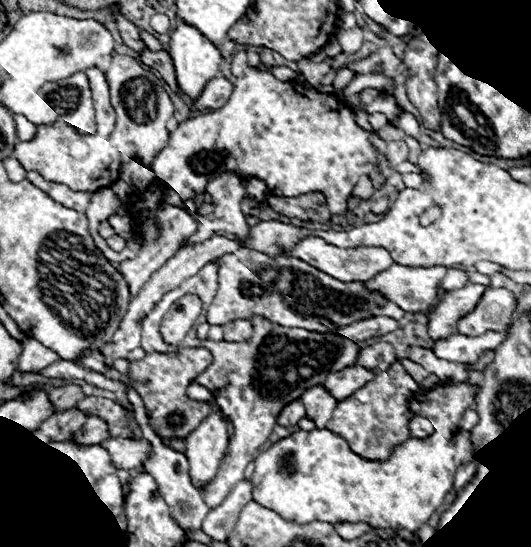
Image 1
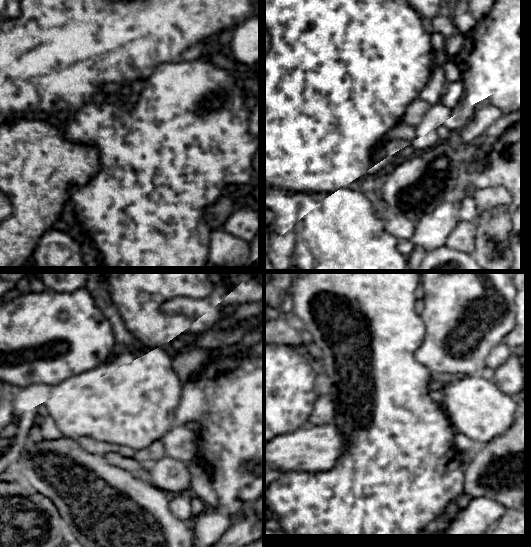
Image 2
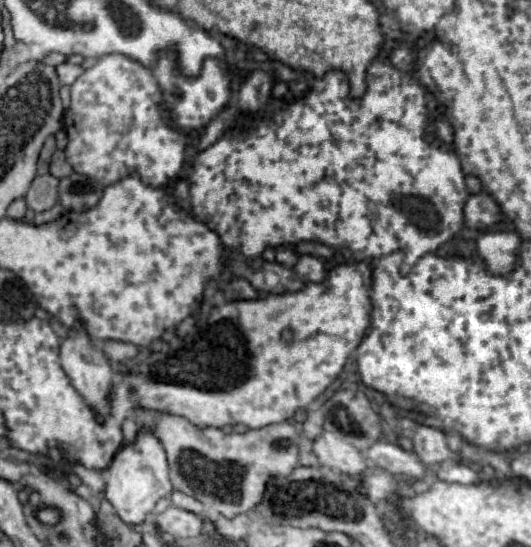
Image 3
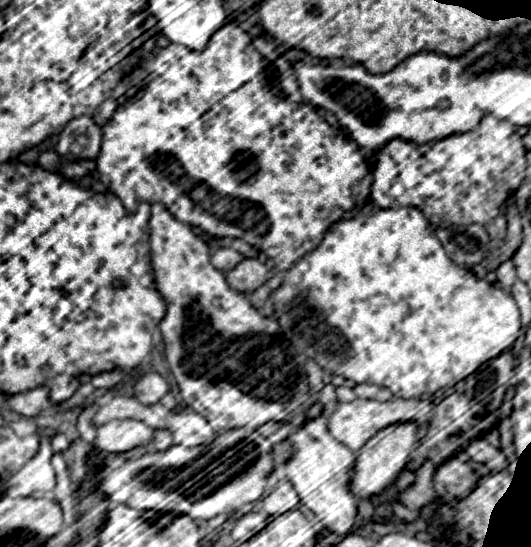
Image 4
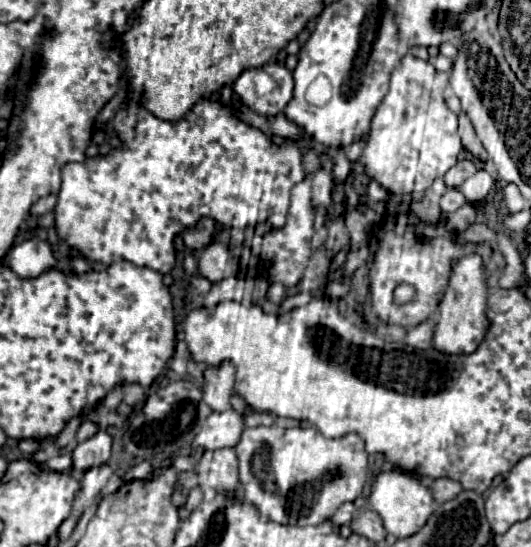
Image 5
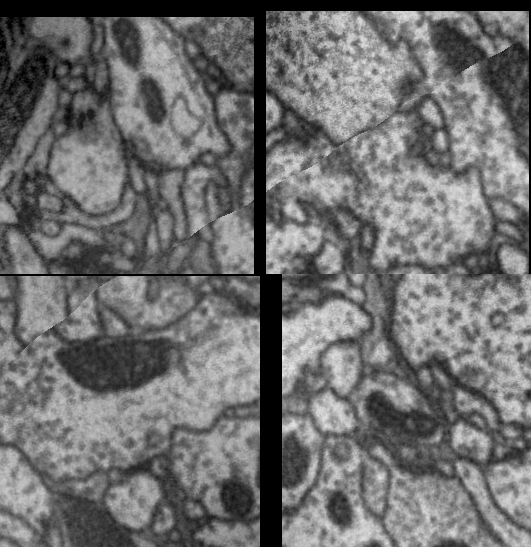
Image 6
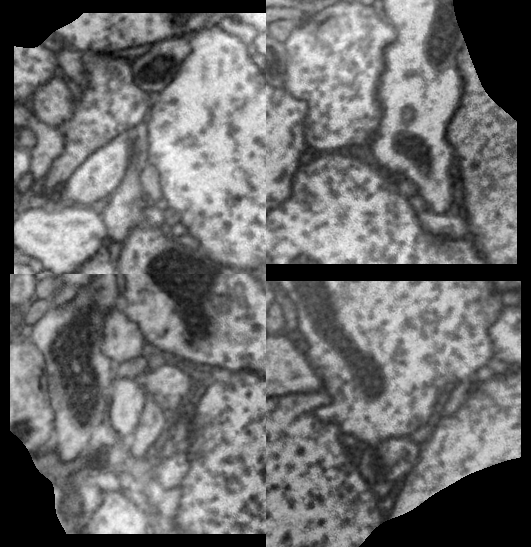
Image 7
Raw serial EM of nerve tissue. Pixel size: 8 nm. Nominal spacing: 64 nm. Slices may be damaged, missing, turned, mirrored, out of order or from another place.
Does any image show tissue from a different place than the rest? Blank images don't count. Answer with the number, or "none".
1

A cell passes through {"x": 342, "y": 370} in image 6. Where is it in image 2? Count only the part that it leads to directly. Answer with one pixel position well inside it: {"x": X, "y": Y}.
{"x": 402, "y": 227}

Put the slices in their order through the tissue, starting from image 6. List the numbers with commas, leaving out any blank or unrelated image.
6, 5, 2, 3, 7, 4

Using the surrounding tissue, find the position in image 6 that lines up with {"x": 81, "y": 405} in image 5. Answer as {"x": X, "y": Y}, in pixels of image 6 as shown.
{"x": 479, "y": 395}

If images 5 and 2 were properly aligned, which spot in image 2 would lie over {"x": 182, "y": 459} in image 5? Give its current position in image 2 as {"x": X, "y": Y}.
{"x": 459, "y": 198}

